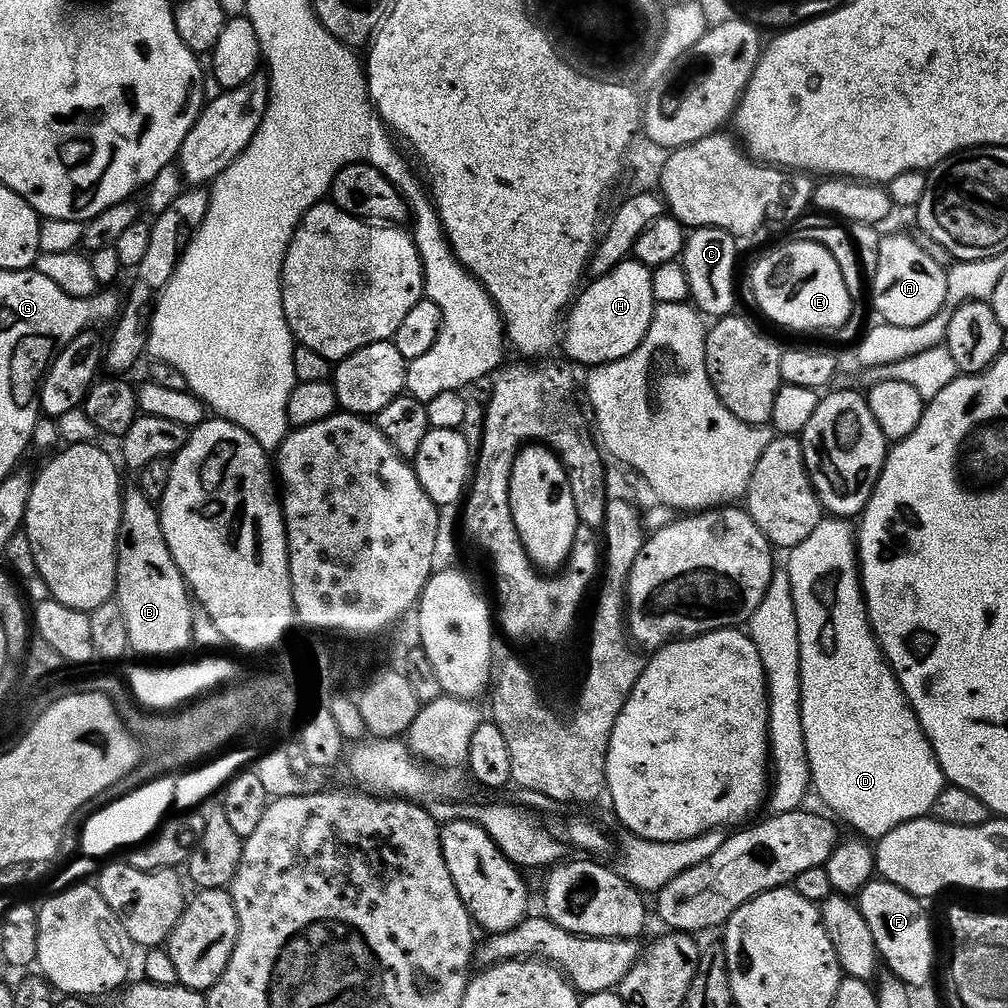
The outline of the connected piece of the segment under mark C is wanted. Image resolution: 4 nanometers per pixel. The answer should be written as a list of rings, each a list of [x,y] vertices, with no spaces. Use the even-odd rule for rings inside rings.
[[[720,227],[691,229],[685,237],[681,264],[690,285],[689,299],[701,315],[719,318],[729,315],[734,306],[734,268],[736,266],[737,239]]]

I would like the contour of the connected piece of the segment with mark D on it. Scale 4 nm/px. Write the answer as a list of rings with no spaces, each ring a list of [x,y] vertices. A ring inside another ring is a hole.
[[[821,518],[818,526],[814,526],[814,530],[810,530],[810,535],[807,538],[802,538],[802,542],[798,542],[798,546],[790,549],[787,556],[786,571],[790,578],[790,590],[794,598],[794,614],[798,618],[802,734],[806,742],[806,758],[812,775],[810,788],[814,796],[816,792],[817,798],[829,808],[827,811],[837,821],[845,820],[852,827],[849,829],[855,830],[861,837],[879,838],[902,822],[929,815],[934,806],[934,798],[938,798],[938,794],[943,790],[946,781],[938,766],[938,758],[934,754],[914,710],[908,704],[908,699],[904,697],[900,683],[896,680],[896,676],[888,664],[888,659],[884,657],[884,651],[881,650],[880,643],[876,640],[868,621],[868,611],[864,605],[864,591],[860,588],[860,565],[856,559],[856,528],[853,521],[848,518]]]

